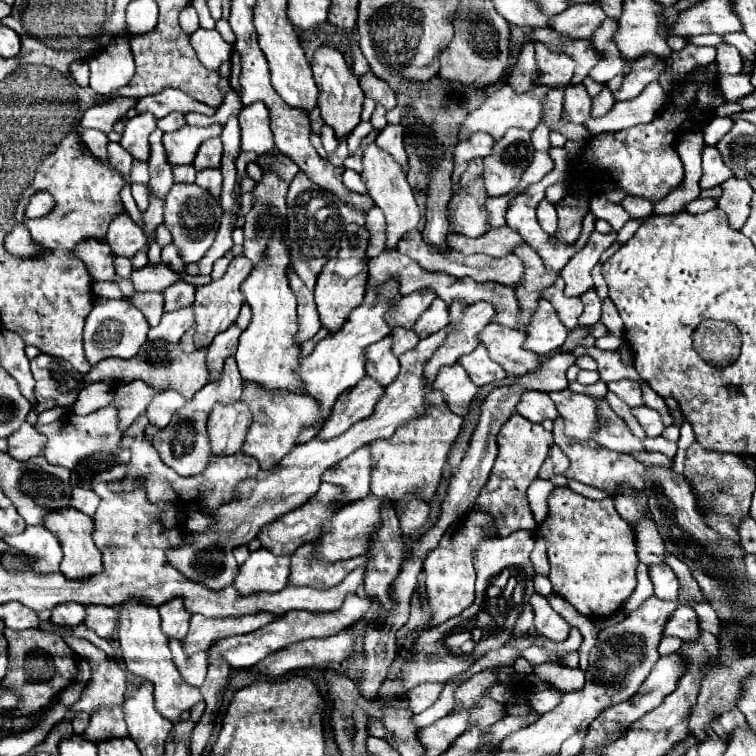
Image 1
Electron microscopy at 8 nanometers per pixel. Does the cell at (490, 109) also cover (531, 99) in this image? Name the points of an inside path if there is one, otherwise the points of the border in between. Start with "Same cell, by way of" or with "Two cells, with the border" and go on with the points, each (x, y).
Same cell, by way of (492, 114)

